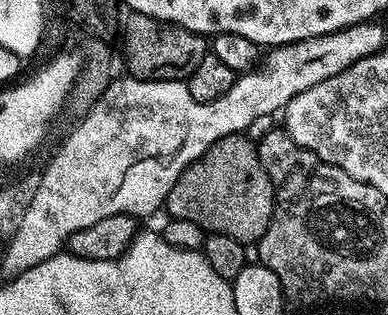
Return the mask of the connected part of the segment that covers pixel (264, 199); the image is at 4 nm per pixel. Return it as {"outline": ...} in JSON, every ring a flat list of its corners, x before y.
{"outline":[[242,133,215,141,175,181,165,198,164,210,169,210,172,218,199,225,206,233,235,237,235,241,246,245,256,244,273,216,273,186,259,161,256,142,249,137]]}

